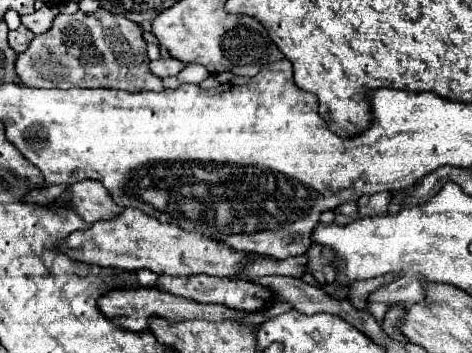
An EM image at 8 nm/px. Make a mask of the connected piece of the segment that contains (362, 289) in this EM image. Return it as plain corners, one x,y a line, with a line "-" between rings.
383,278
383,280
361,280
361,282
355,282
355,284
349,288
349,298
351,298
351,302
353,302
357,308
365,308
365,302
367,302
369,292
373,292
373,290
379,288
379,286
383,286
385,282
389,282
389,280

